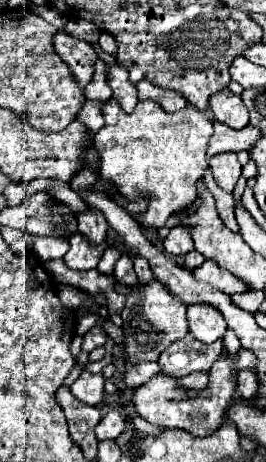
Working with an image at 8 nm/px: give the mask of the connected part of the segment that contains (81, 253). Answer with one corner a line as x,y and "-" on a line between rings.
74,233
74,237
70,237
68,243
70,243
70,249
64,255
64,263
70,269
76,269
76,271
94,269
98,265
98,261
100,261
104,249
106,249
106,243
90,247
90,241
80,233

